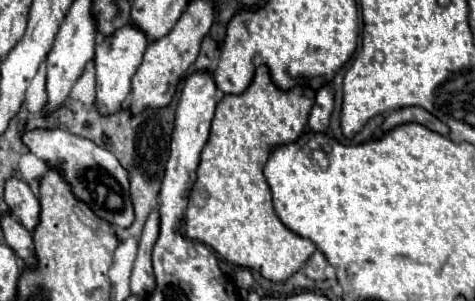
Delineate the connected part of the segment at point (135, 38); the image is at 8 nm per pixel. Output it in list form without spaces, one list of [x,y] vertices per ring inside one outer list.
[[[127,24],[125,28],[119,28],[117,32],[113,32],[113,36],[109,36],[101,44],[97,44],[97,48],[95,48],[95,78],[97,78],[95,106],[101,116],[111,116],[121,110],[123,102],[129,96],[129,80],[133,78],[133,72],[137,72],[147,44],[149,42],[147,42],[145,34],[137,28],[133,28],[131,24]]]

